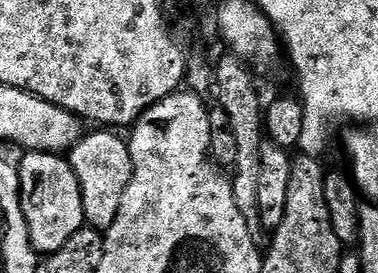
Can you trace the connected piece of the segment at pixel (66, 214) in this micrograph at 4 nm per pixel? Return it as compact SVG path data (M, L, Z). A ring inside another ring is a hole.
M25 151L24 157L18 163L20 174L20 205L22 214L26 218L28 227L28 237L32 243L32 248L37 254L51 254L62 250L78 230L85 227L84 207L82 206L82 190L78 186L76 171L68 165L67 159L63 155L54 152L30 152Z

